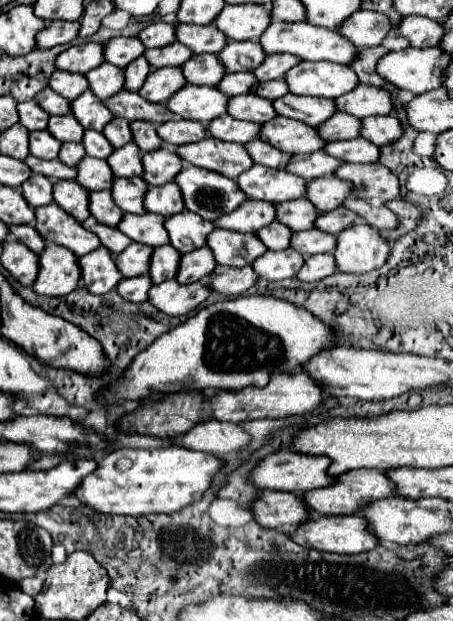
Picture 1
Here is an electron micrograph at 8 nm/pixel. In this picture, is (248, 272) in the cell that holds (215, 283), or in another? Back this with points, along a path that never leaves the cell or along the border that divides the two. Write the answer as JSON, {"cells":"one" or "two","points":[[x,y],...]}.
{"cells":"one","points":[[231,276]]}

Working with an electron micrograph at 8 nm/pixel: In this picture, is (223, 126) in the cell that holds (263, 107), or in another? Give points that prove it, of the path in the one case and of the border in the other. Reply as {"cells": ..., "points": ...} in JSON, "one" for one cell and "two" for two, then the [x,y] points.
{"cells":"two","points":[[227,114],[230,114],[232,117],[235,117],[236,119],[241,119],[244,121],[253,121],[254,123],[261,124]]}

